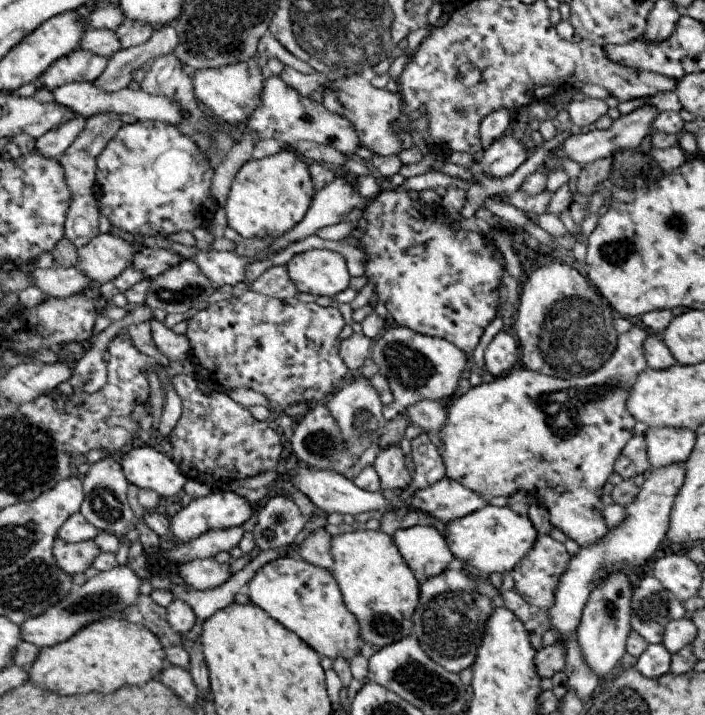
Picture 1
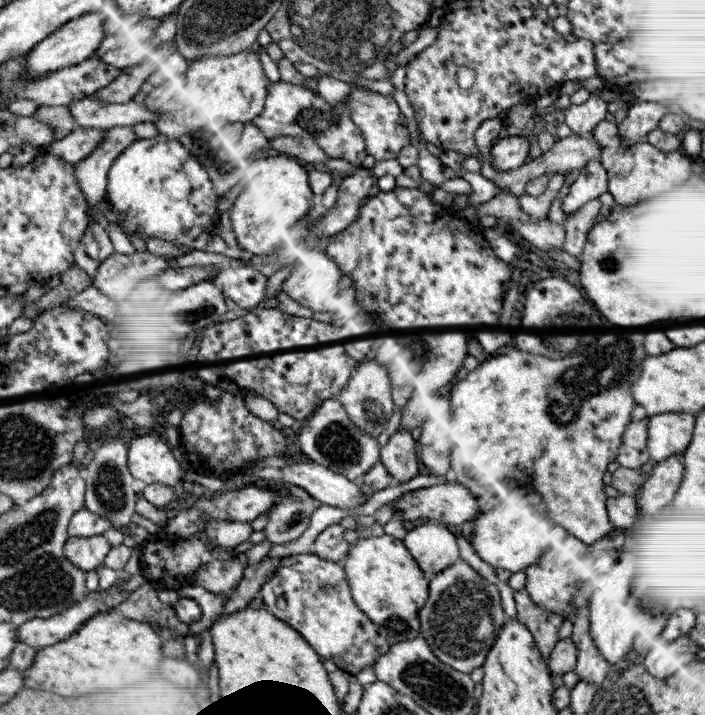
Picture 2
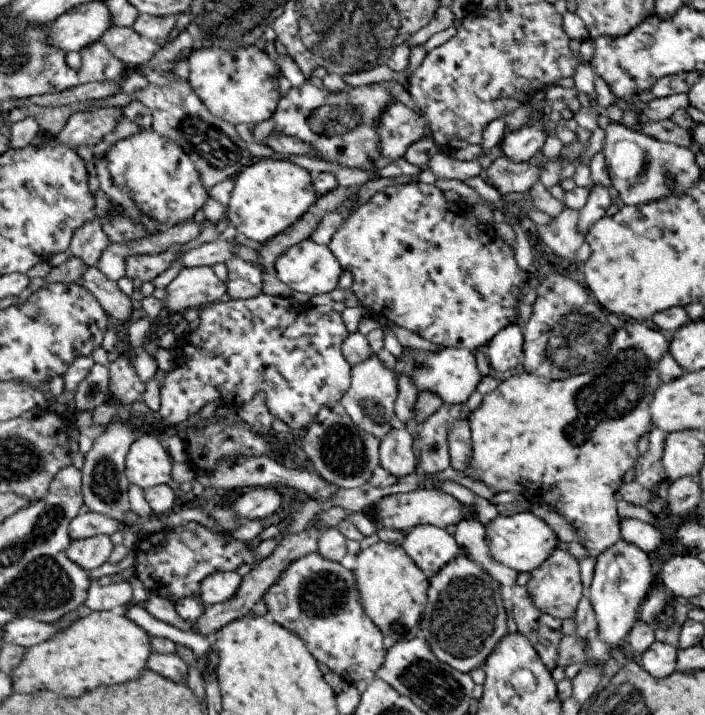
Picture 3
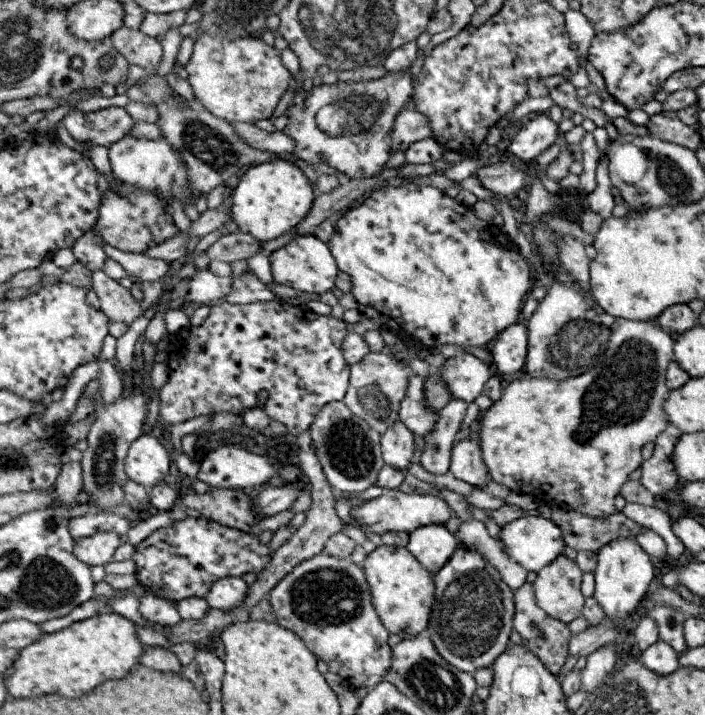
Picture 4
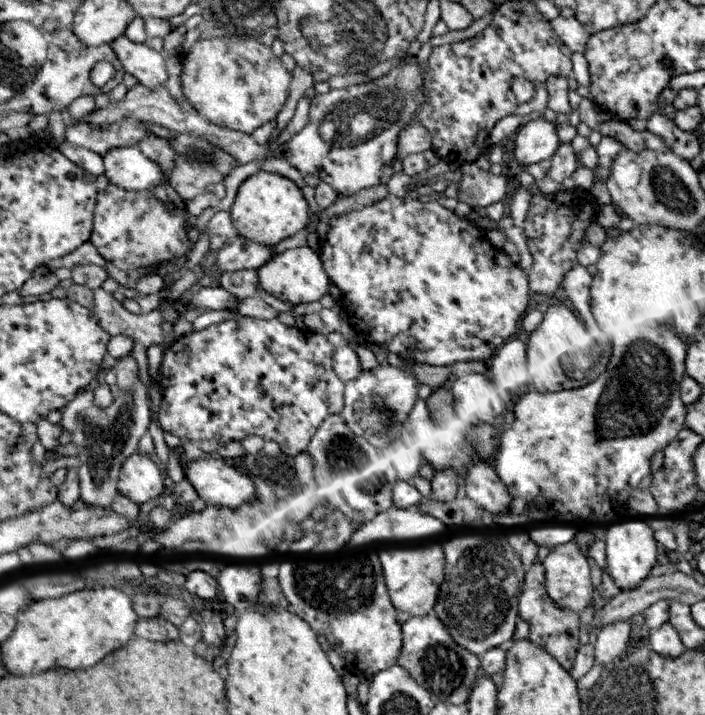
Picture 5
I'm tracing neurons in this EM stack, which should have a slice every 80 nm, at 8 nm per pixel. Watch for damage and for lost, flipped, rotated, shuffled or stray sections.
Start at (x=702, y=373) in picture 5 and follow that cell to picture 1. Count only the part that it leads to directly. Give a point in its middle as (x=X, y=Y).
(x=693, y=337)

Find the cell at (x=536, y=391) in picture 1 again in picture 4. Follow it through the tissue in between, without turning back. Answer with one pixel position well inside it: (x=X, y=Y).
(x=576, y=440)

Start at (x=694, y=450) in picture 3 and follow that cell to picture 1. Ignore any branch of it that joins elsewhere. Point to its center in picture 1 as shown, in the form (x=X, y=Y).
(x=663, y=446)

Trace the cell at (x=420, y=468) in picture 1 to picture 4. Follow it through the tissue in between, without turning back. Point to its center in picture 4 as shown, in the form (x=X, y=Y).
(x=435, y=457)

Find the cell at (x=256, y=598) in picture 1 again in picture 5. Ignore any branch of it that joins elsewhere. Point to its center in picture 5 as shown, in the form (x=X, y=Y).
(x=335, y=581)

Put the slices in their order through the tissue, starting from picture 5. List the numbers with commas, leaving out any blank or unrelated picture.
5, 4, 3, 2, 1

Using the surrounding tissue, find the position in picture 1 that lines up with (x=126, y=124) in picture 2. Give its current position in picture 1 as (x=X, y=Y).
(x=120, y=113)

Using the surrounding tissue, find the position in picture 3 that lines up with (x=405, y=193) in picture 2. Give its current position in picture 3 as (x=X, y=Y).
(x=409, y=189)

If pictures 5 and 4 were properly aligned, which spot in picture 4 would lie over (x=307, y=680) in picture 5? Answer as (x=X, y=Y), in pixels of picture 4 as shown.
(x=302, y=696)

